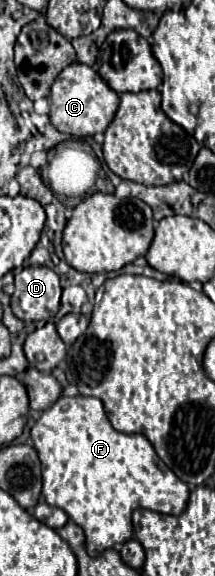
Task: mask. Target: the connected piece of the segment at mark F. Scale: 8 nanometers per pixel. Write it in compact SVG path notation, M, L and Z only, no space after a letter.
M59 397L41 413L31 429L33 445L43 469L43 497L49 505L61 507L83 531L89 555L101 555L117 543L125 543L133 535L131 515L135 509L151 509L157 513L181 515L189 501L189 487L157 457L145 435L127 435L113 429L103 403L97 397Z

